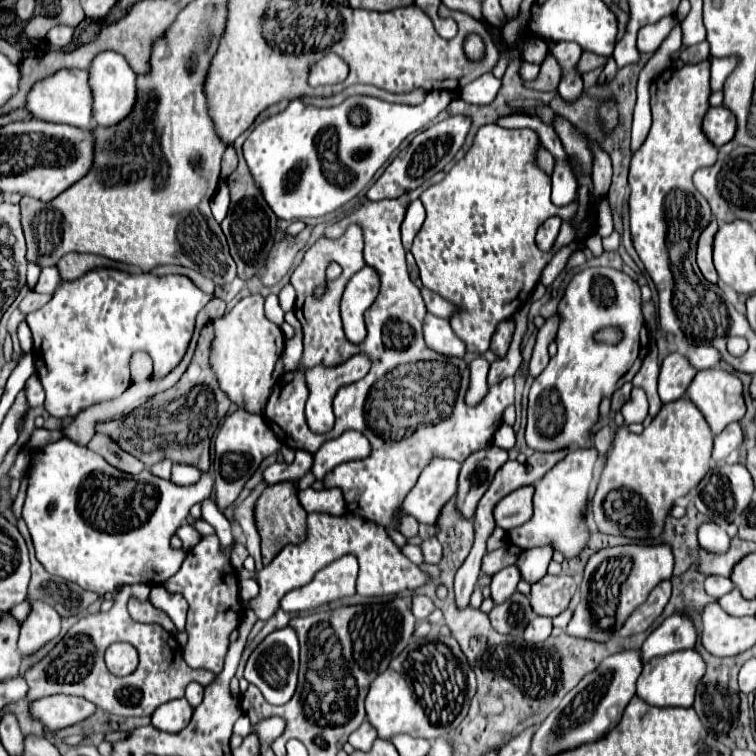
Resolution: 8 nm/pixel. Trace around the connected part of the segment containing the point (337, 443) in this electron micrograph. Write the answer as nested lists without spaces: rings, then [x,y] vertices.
[[[347,432],[341,434],[339,438],[327,440],[315,454],[313,454],[313,466],[311,466],[311,474],[321,480],[323,474],[327,474],[329,470],[333,470],[337,464],[341,462],[349,462],[349,460],[359,460],[365,458],[371,452],[371,444],[367,442],[367,438],[363,438],[359,432]]]

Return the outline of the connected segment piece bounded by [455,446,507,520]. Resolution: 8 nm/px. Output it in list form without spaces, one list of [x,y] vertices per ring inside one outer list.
[[[487,446],[483,450],[473,452],[461,464],[457,494],[455,494],[455,508],[471,520],[481,496],[487,492],[491,478],[495,472],[507,462],[507,452],[497,446]]]

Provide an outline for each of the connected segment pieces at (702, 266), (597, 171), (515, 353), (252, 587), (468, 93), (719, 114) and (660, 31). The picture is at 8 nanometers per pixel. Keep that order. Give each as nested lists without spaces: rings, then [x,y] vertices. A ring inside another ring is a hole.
[[[709,222],[707,228],[701,232],[699,242],[697,242],[697,266],[701,270],[701,274],[705,276],[707,282],[717,284],[717,272],[713,268],[713,258],[711,258],[711,242],[717,230],[717,222]]]
[[[593,144],[593,150],[595,150],[595,168],[593,168],[593,184],[595,184],[595,188],[593,188],[593,194],[597,198],[601,198],[601,196],[607,194],[607,190],[611,186],[611,172],[613,170],[611,170],[609,156],[597,144]]]
[[[513,342],[507,356],[505,358],[499,358],[491,364],[489,368],[489,376],[487,376],[487,382],[489,384],[495,384],[507,376],[513,376],[515,370],[519,368],[521,364],[521,350],[519,350],[519,342]]]
[[[249,578],[249,580],[241,580],[239,582],[239,596],[243,600],[253,600],[257,594],[259,594],[259,586],[257,586],[255,580]]]
[[[491,72],[479,76],[477,80],[473,80],[471,84],[467,84],[465,88],[461,88],[459,96],[461,100],[469,102],[469,104],[491,104],[497,96],[501,88],[501,80],[497,80]]]
[[[723,106],[709,108],[705,118],[703,118],[703,134],[717,148],[727,144],[729,140],[733,140],[735,126],[737,126],[735,116],[727,108],[723,108]]]
[[[667,16],[663,20],[659,20],[657,24],[643,26],[637,36],[637,48],[641,52],[655,52],[659,48],[659,44],[665,40],[665,36],[669,34],[669,30],[675,28],[677,24],[679,24],[679,20],[675,16]]]

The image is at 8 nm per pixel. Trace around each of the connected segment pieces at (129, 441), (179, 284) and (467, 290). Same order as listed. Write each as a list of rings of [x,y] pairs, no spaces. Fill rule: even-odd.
[[[207,324],[201,330],[197,350],[193,354],[193,360],[185,374],[179,378],[179,382],[161,392],[155,394],[145,404],[131,410],[127,416],[109,420],[97,426],[97,432],[107,432],[111,438],[129,454],[145,462],[147,468],[151,468],[155,462],[171,460],[175,464],[189,464],[199,468],[201,472],[209,470],[209,446],[211,436],[215,434],[221,418],[225,418],[231,400],[223,390],[219,390],[219,384],[215,382],[215,374],[209,368],[209,350],[213,340],[213,326]]]
[[[57,266],[43,268],[39,276],[39,288],[41,282],[47,282],[45,290],[51,294],[51,300],[27,314],[27,324],[33,332],[33,358],[37,376],[45,388],[47,400],[45,408],[57,416],[75,416],[87,406],[103,400],[111,400],[121,396],[129,388],[129,358],[135,350],[145,350],[153,358],[155,378],[165,376],[167,372],[177,366],[189,346],[189,340],[193,336],[195,316],[199,310],[211,300],[211,294],[201,292],[189,278],[185,276],[153,276],[153,274],[127,274],[121,270],[109,270],[109,268],[95,268],[77,280],[59,282],[59,270]]]
[[[485,124],[477,130],[467,154],[447,172],[447,176],[421,194],[427,218],[413,240],[413,256],[419,268],[419,276],[425,288],[441,294],[461,308],[451,318],[451,327],[473,354],[483,354],[489,350],[495,326],[501,320],[511,318],[529,300],[533,288],[539,282],[541,270],[559,248],[573,242],[573,238],[587,239],[587,236],[596,232],[597,215],[594,211],[587,212],[581,228],[575,230],[571,226],[571,218],[577,212],[577,204],[557,208],[551,202],[551,178],[537,166],[537,148],[539,136],[529,128],[507,130],[495,124]],[[551,216],[561,216],[561,232],[551,252],[541,252],[535,246],[535,234],[541,226],[541,220]]]

